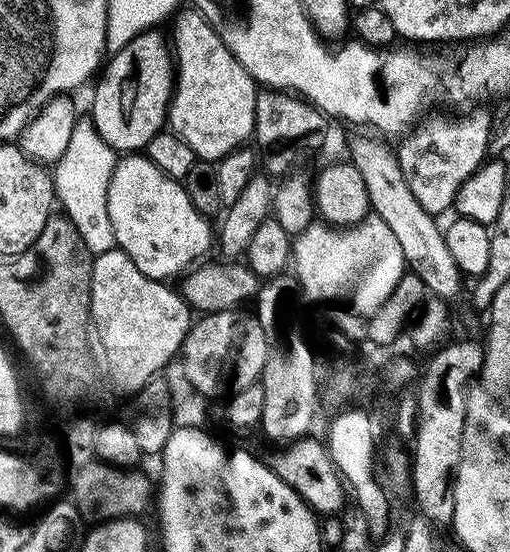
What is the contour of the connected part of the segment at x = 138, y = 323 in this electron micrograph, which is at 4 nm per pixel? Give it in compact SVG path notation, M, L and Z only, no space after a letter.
M115 248L108 253L100 253L93 261L91 276L91 320L97 326L97 345L103 348L103 357L107 360L107 369L119 389L130 395L156 380L159 373L171 360L178 358L183 352L187 336L191 334L193 310L178 292L175 293L168 284L151 281L141 271L137 271L137 263L129 259L122 249Z

